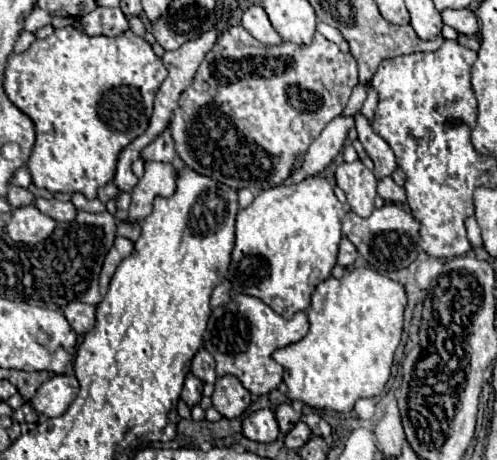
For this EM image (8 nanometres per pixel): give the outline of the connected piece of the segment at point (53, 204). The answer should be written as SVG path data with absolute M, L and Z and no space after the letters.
M37 198L37 208L51 216L53 220L57 222L73 222L73 216L75 216L75 206L71 202L61 202L61 200L45 200L45 198Z

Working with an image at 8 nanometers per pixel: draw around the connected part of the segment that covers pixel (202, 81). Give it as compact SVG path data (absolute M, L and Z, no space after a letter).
M241 26L227 28L201 62L193 84L179 98L179 108L169 126L175 150L185 166L213 176L235 190L249 188L259 192L279 186L301 166L309 144L321 130L345 110L351 90L357 84L357 62L351 52L341 52L321 32L315 32L313 42L307 46L293 42L267 46L249 36Z

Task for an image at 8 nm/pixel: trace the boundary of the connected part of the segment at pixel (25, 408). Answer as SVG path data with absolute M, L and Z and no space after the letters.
M23 404L19 410L15 410L15 422L35 422L37 420L37 412L29 406L29 404Z

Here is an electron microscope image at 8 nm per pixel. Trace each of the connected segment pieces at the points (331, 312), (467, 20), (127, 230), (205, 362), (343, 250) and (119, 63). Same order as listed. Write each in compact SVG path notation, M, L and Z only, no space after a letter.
M355 268L343 278L327 278L317 284L311 306L307 308L309 332L295 344L277 348L271 358L283 366L283 382L287 386L289 400L301 400L303 404L319 410L349 412L353 410L355 400L367 396L379 396L385 390L385 384L391 374L393 354L401 342L403 332L403 310L407 304L405 288L391 278L369 270Z
M447 8L441 12L441 18L443 18L443 24L453 26L459 34L465 34L465 36L473 36L479 30L477 16L469 8L459 8L459 10Z
M119 222L117 234L131 240L131 242L135 242L139 238L139 234L141 234L141 226L137 222Z
M199 350L193 358L191 364L191 372L205 384L215 384L217 376L215 376L215 360L207 350Z
M347 236L341 238L341 244L339 244L339 256L337 256L337 264L347 268L347 266L353 266L357 258L357 248L353 248L353 244L349 242Z
M65 26L43 40L35 40L23 54L11 54L5 68L5 92L9 100L35 122L37 130L31 152L33 184L51 192L81 192L89 200L97 198L97 190L113 180L121 150L145 132L157 88L165 76L167 72L161 58L131 30L117 38L91 38L75 26Z

